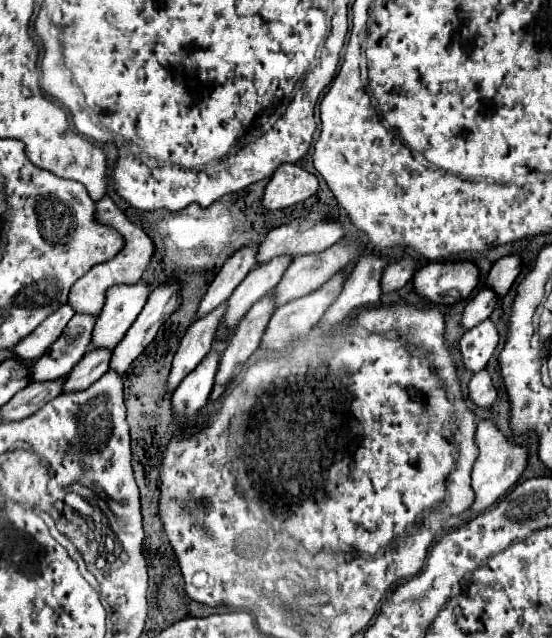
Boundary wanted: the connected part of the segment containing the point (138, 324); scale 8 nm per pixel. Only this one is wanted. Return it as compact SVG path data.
M175 282L165 284L165 286L157 286L151 292L145 308L141 310L141 314L137 316L137 320L133 322L133 326L125 334L125 338L119 342L117 348L113 348L109 370L123 374L129 368L129 364L155 338L161 324L179 308L179 304L181 304L179 286Z

